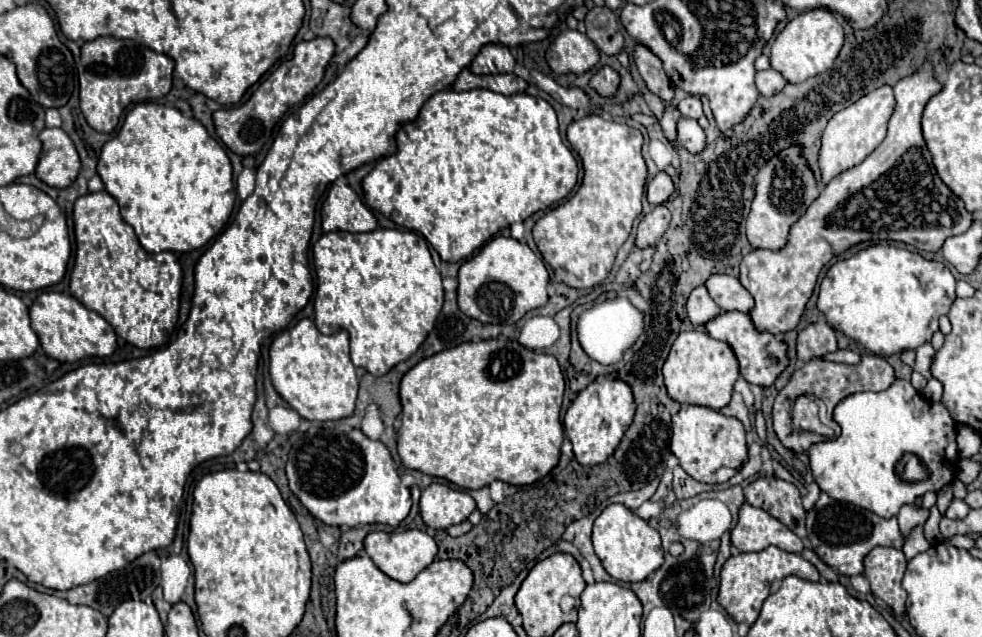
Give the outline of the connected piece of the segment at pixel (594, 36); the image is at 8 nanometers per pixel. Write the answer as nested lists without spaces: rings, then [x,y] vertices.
[[[594,7],[586,15],[586,35],[606,55],[618,55],[624,51],[624,37],[618,27],[616,15],[608,7]]]

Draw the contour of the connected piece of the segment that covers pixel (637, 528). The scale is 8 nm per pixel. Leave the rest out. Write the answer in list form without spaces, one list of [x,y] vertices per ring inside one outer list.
[[[608,505],[600,513],[600,517],[594,521],[592,543],[604,569],[614,579],[624,581],[624,583],[644,581],[650,573],[654,573],[664,563],[664,549],[662,549],[660,533],[626,505]]]

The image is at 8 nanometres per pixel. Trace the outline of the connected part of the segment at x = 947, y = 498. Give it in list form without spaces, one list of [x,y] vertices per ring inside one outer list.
[[[946,485],[938,491],[938,509],[940,509],[940,513],[944,513],[948,509],[950,501],[952,501],[952,485]]]

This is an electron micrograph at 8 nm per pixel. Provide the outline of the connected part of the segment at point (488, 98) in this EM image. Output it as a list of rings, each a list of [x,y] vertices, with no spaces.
[[[488,89],[438,91],[424,103],[424,107],[422,107],[416,121],[410,121],[410,123],[402,125],[402,129],[396,135],[396,145],[398,145],[398,151],[394,155],[390,155],[390,157],[380,159],[376,163],[376,167],[372,169],[372,173],[368,177],[364,177],[364,181],[362,181],[364,199],[366,199],[368,207],[372,207],[374,211],[380,211],[384,217],[392,219],[396,225],[402,225],[402,227],[406,227],[410,231],[416,231],[416,233],[424,235],[428,239],[428,243],[440,253],[442,261],[448,261],[448,263],[468,259],[476,249],[480,249],[498,231],[510,227],[516,221],[528,219],[536,211],[546,211],[554,203],[568,197],[570,191],[574,189],[574,185],[578,183],[578,163],[576,163],[572,151],[564,145],[564,141],[560,137],[554,107],[548,101],[544,101],[542,97],[530,97],[526,93],[516,93],[516,95],[506,97],[506,95],[500,95],[500,93],[492,93]]]

